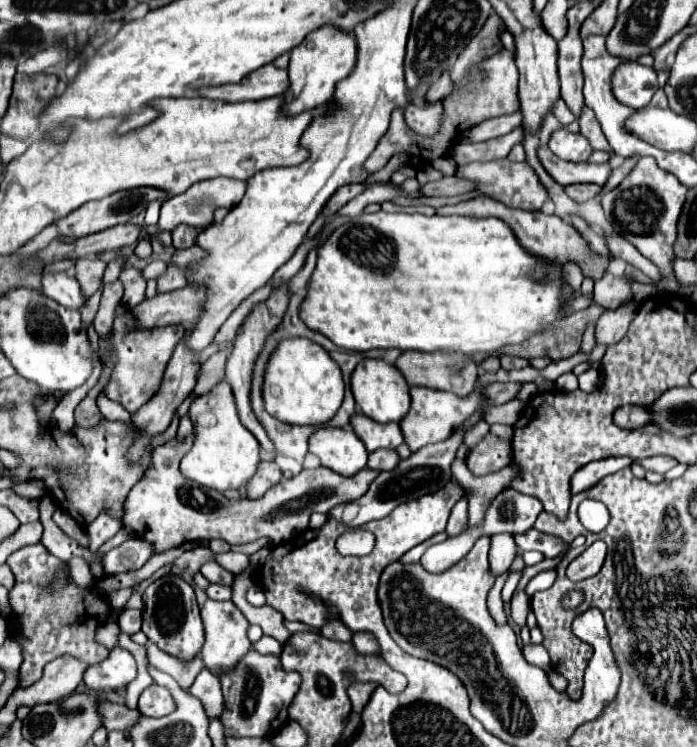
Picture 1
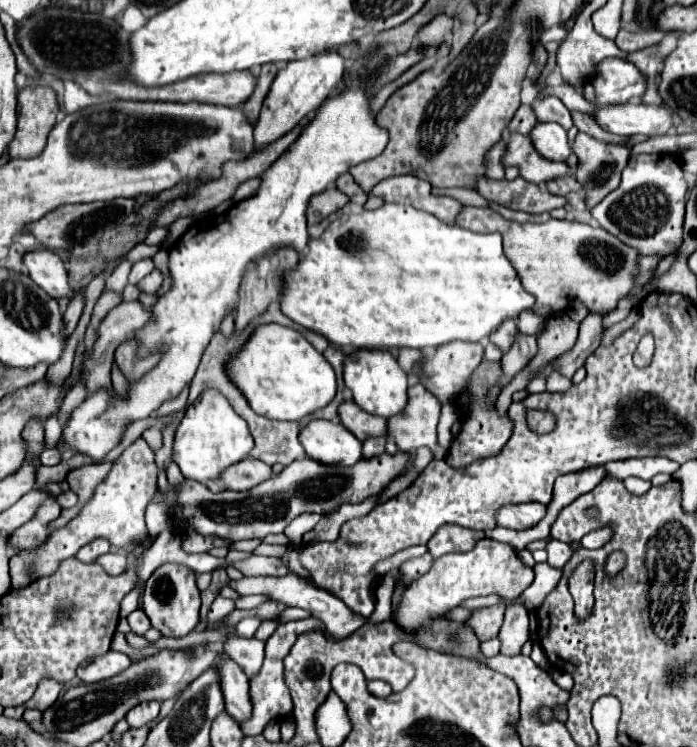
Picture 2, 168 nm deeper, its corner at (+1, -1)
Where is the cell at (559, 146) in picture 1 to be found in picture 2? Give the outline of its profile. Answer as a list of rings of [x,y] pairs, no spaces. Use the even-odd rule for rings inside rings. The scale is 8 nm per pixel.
[[[537,124],[531,132],[531,140],[533,146],[537,146],[539,154],[549,160],[565,162],[573,154],[567,132],[557,124]]]

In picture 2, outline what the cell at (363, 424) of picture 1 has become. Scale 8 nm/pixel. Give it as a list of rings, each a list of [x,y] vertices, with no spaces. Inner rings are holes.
[[[343,402],[339,406],[339,418],[341,418],[341,424],[347,430],[351,430],[361,442],[375,436],[385,436],[385,438],[389,436],[387,418],[365,414],[355,402]]]

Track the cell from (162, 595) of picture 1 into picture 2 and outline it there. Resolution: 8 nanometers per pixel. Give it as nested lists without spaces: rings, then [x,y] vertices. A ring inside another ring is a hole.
[[[177,564],[159,566],[147,580],[141,596],[141,608],[149,616],[151,626],[155,630],[161,628],[165,636],[173,638],[183,638],[195,630],[195,626],[199,624],[199,606],[201,600],[199,600],[199,588],[195,584],[195,572],[189,570],[187,566]]]

